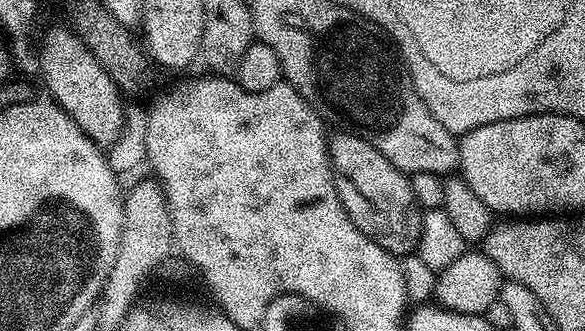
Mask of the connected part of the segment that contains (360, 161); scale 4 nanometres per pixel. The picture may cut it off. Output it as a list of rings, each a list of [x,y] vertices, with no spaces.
[[[343,130],[330,137],[329,151],[331,153],[331,173],[335,176],[335,189],[341,198],[343,208],[349,218],[373,242],[377,242],[386,252],[404,254],[416,247],[419,243],[419,229],[421,209],[411,189],[410,179],[381,150],[377,150],[364,136],[351,130]]]

